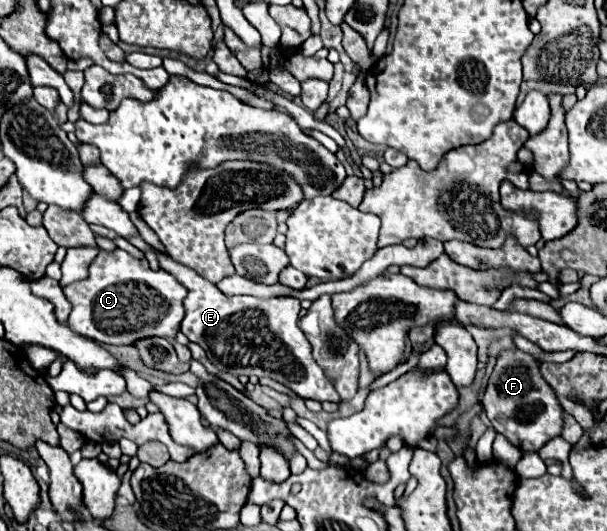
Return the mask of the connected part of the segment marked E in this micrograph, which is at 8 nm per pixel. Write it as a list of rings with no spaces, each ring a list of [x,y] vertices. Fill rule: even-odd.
[[[158,253],[158,259],[160,267],[172,273],[188,289],[188,297],[184,301],[186,317],[182,321],[182,333],[206,351],[212,365],[234,375],[272,377],[290,387],[302,399],[340,403],[340,395],[324,371],[316,365],[312,347],[298,327],[300,301],[296,297],[226,297],[214,283],[200,277],[194,269],[180,265],[162,253]],[[262,327],[268,331],[262,331]]]

